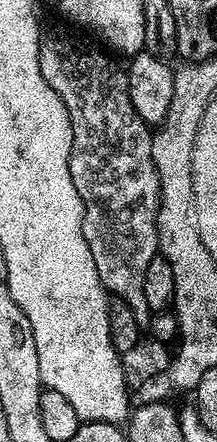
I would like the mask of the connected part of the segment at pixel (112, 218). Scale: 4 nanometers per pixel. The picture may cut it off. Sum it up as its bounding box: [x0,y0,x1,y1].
[40,36,161,327]

